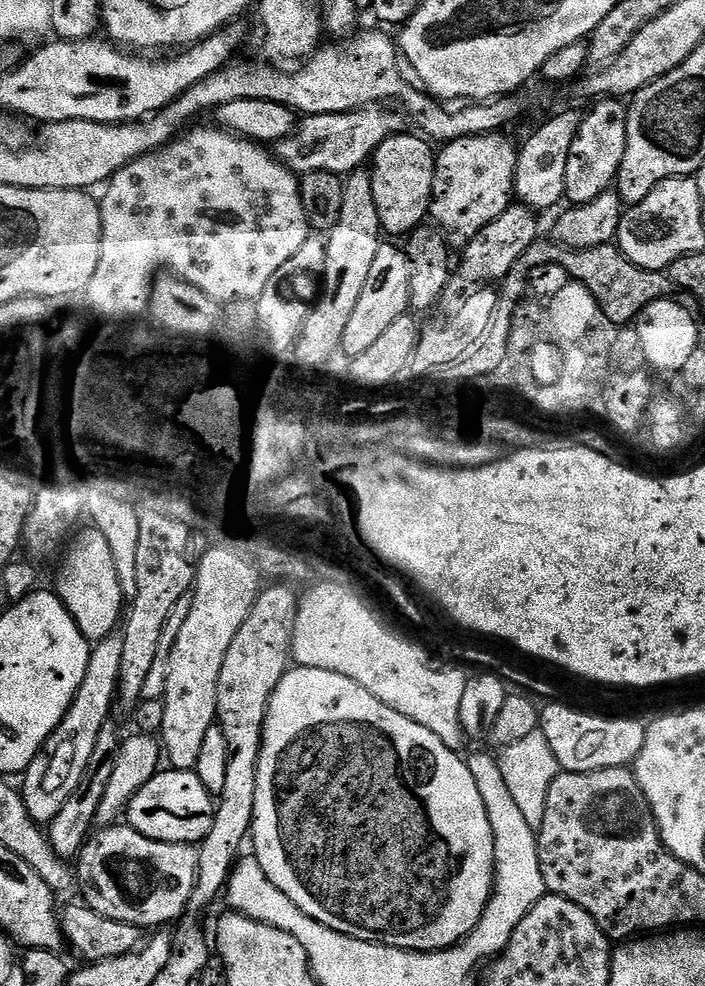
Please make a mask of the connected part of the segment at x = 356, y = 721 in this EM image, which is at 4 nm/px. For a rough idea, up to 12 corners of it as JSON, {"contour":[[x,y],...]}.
{"contour":[[342,674],[268,703],[250,844],[338,934],[465,940],[465,757]]}

